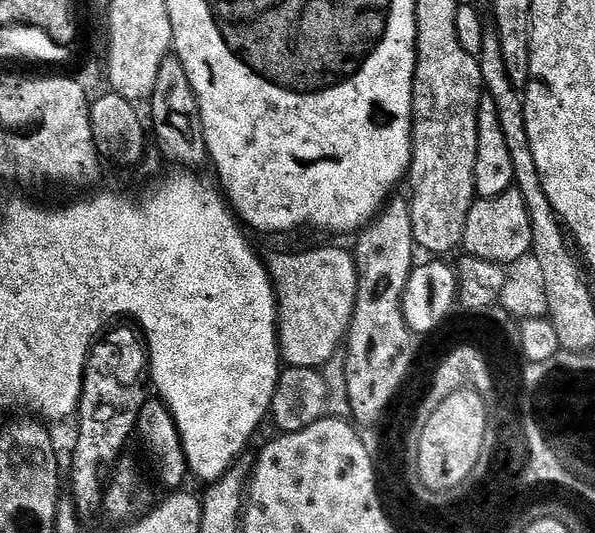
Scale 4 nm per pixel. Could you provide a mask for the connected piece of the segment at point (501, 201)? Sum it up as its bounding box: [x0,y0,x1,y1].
[462,186,533,265]

